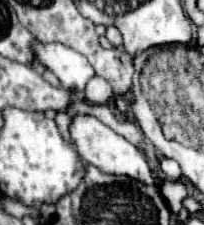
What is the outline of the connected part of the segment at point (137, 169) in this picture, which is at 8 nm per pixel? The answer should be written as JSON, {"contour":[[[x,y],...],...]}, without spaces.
{"contour":[[[76,114],[72,120],[72,126],[70,126],[70,136],[72,136],[72,142],[76,144],[76,150],[84,158],[84,162],[96,166],[100,172],[122,174],[122,176],[140,180],[142,184],[148,184],[148,186],[164,184],[164,180],[160,176],[152,176],[152,168],[146,162],[146,156],[134,144],[130,144],[124,136],[120,136],[114,130],[110,130],[108,126],[104,126],[98,118],[86,116],[86,114]]]}

